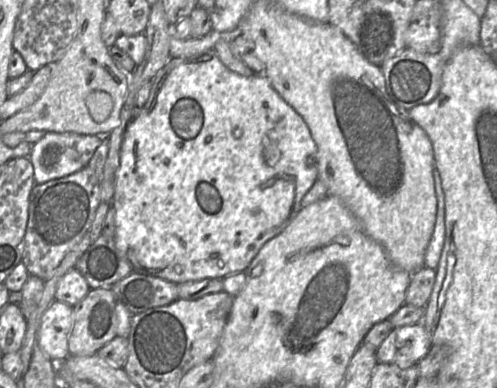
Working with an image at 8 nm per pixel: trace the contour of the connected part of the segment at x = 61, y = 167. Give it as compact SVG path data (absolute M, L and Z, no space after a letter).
M47 132L33 144L29 159L36 184L64 178L87 166L105 138L72 132Z

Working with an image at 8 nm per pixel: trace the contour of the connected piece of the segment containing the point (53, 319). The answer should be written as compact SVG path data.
M54 300L41 318L38 342L55 363L63 362L70 355L68 337L72 326L72 310L69 304Z

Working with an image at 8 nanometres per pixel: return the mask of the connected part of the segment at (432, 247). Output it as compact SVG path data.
M435 168L433 178L437 197L437 213L434 230L425 252L424 266L435 270L438 267L445 241L445 195L440 174Z

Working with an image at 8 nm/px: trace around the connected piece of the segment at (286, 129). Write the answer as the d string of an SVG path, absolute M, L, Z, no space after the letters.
M215 50L191 58L170 58L151 81L146 104L129 124L120 151L120 165L115 175L112 207L115 210L115 246L129 260L133 271L173 283L208 278L225 278L243 272L261 247L281 233L302 208L301 201L318 178L317 146L303 118L277 93L263 74L249 77L229 70Z

